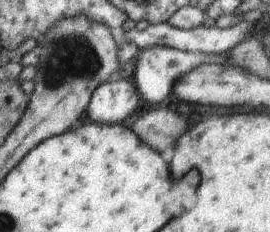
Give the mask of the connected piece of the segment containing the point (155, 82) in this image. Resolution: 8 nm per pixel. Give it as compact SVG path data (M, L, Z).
M154 45L142 50L136 49L137 62L135 63L132 80L140 93L140 97L151 103L151 105L157 105L171 93L173 84L179 76L201 64L225 65L225 63L228 63L226 61L227 56L228 53L206 54L203 52L188 52L164 45Z

